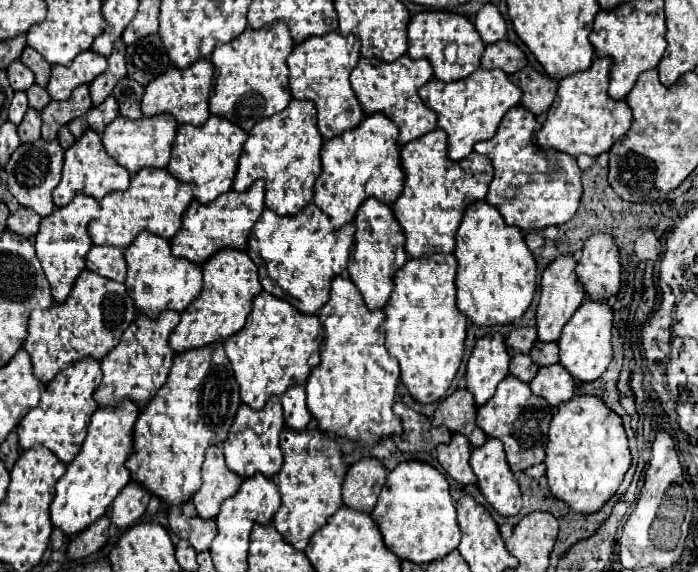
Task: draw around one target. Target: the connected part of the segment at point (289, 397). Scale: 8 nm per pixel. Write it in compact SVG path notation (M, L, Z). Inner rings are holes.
M294 385L290 389L286 389L286 393L280 397L282 407L284 407L284 419L286 425L300 431L308 425L310 421L310 411L306 407L306 391L304 385Z

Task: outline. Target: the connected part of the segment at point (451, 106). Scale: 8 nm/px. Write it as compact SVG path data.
M478 67L474 73L458 81L444 83L440 79L430 79L424 87L420 87L420 97L432 111L436 111L438 127L448 133L450 157L458 161L468 157L478 141L490 139L496 133L506 111L520 103L522 91L508 79L504 71L488 71L484 67Z

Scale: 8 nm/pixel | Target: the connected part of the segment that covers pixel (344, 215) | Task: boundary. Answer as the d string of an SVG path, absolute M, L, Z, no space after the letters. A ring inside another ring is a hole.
M370 113L364 121L330 139L322 147L322 175L314 185L314 203L330 215L334 227L350 223L364 199L376 197L394 203L404 187L404 171L398 159L400 145L396 141L398 127L384 113Z

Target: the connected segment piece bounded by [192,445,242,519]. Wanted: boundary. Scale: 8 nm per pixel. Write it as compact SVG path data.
M218 445L206 449L202 465L202 487L194 493L192 503L200 517L216 517L224 499L234 495L242 479L226 467L224 453Z

